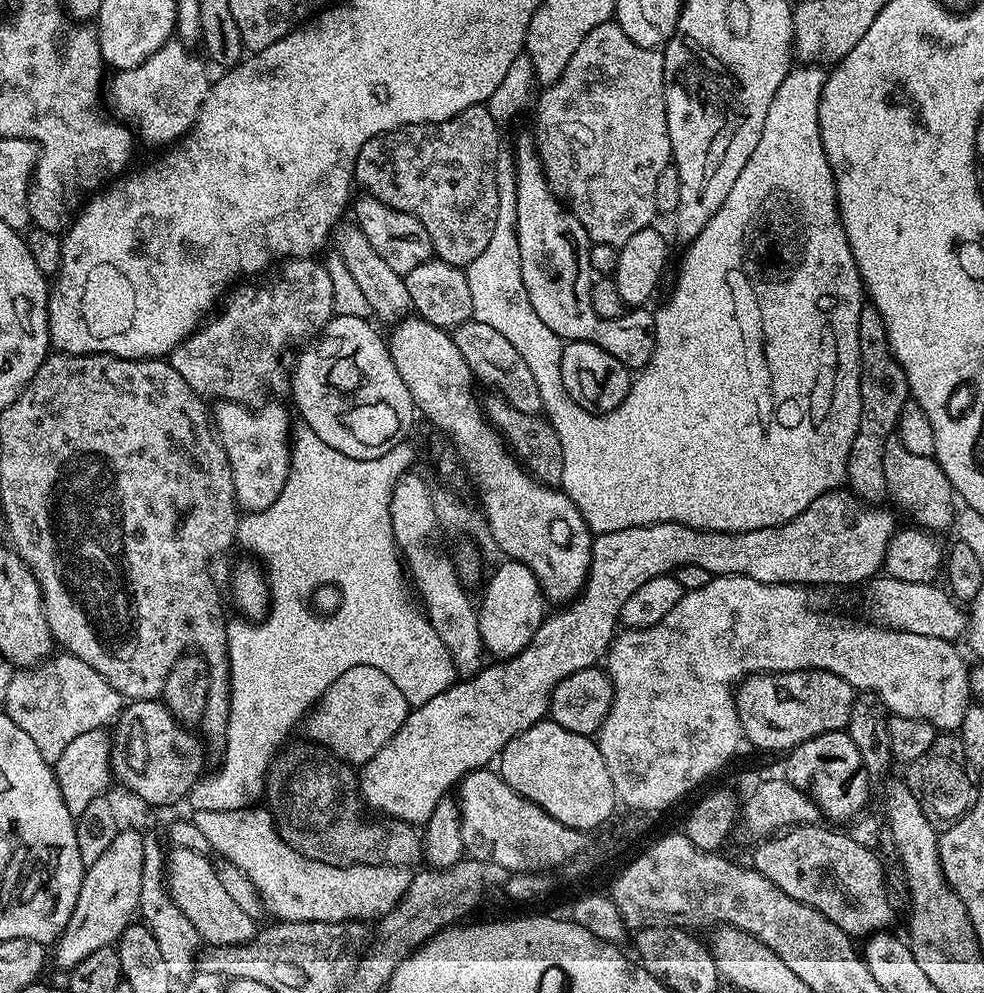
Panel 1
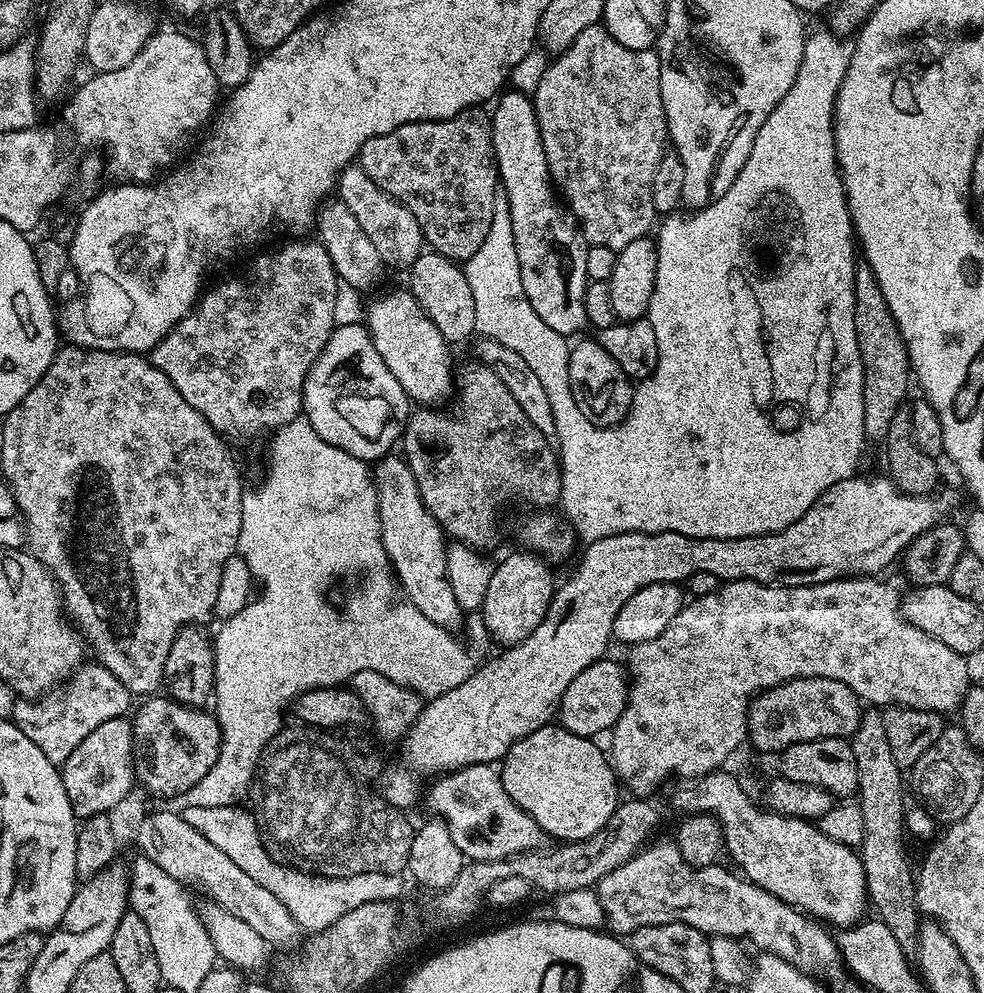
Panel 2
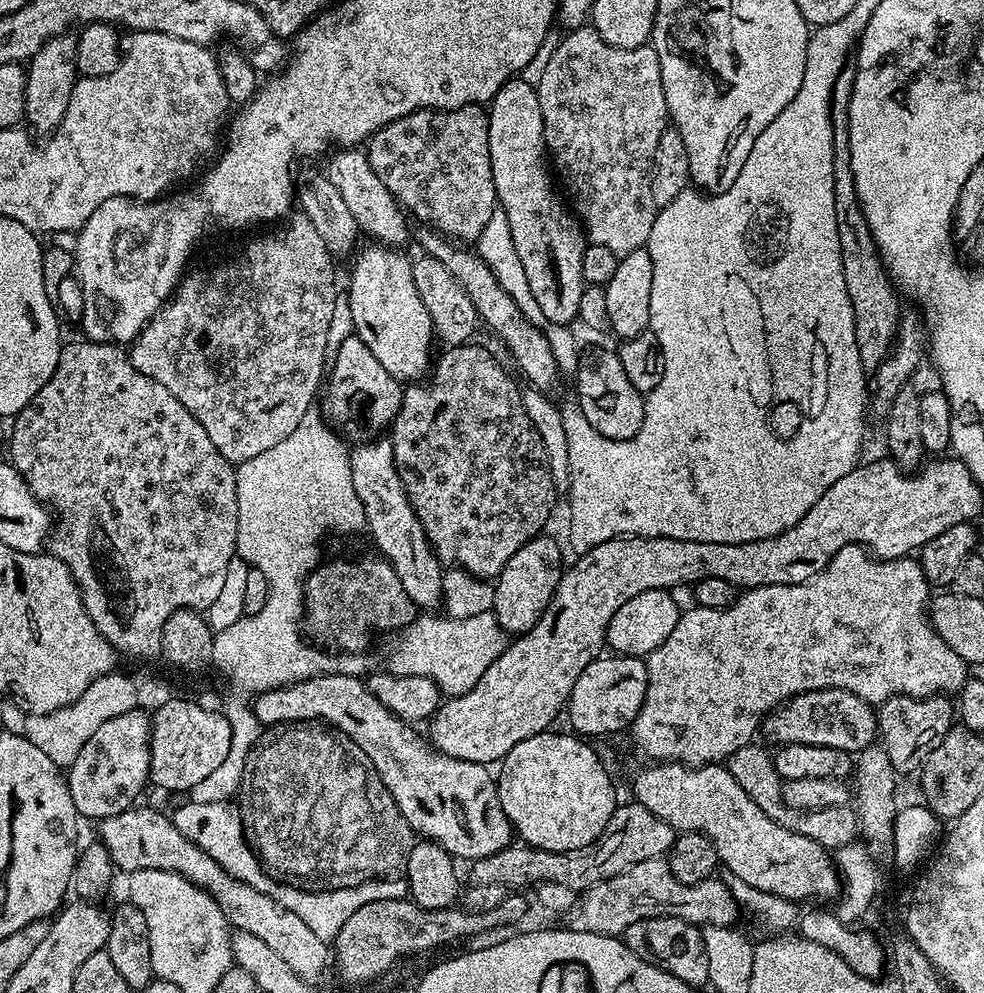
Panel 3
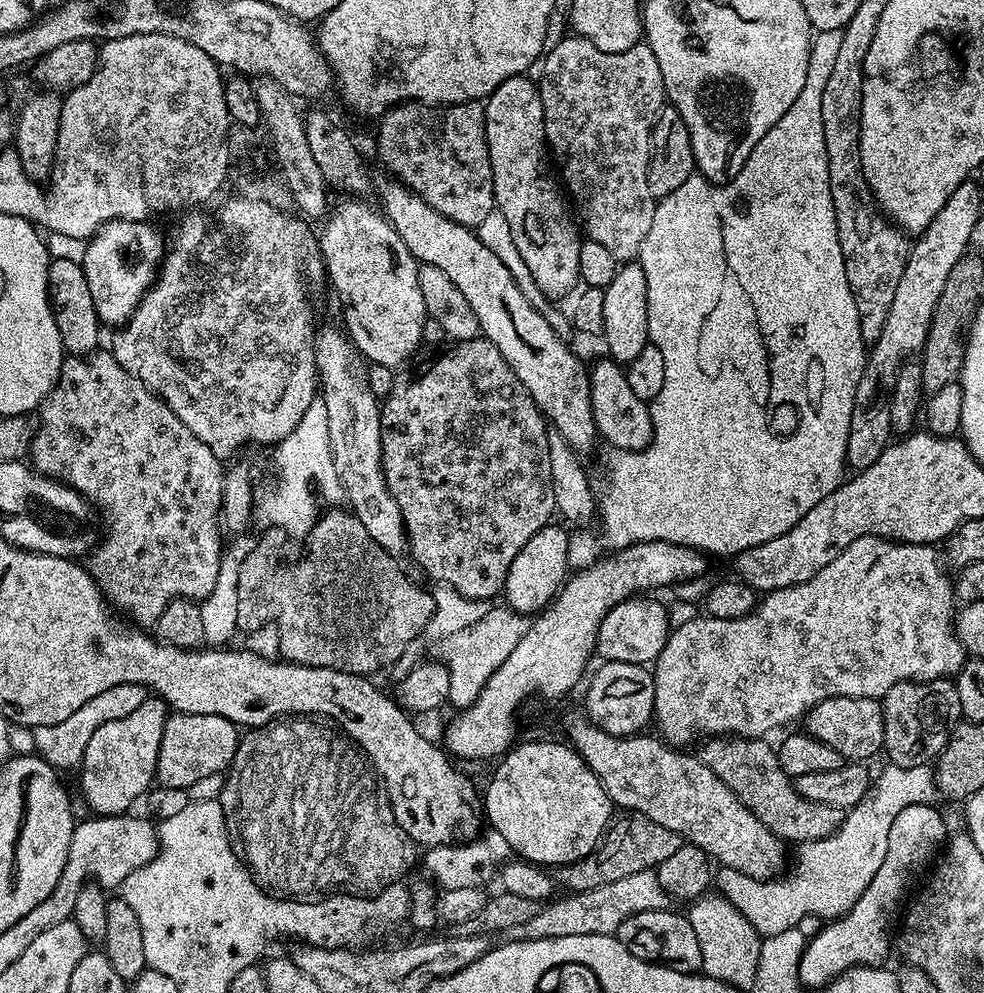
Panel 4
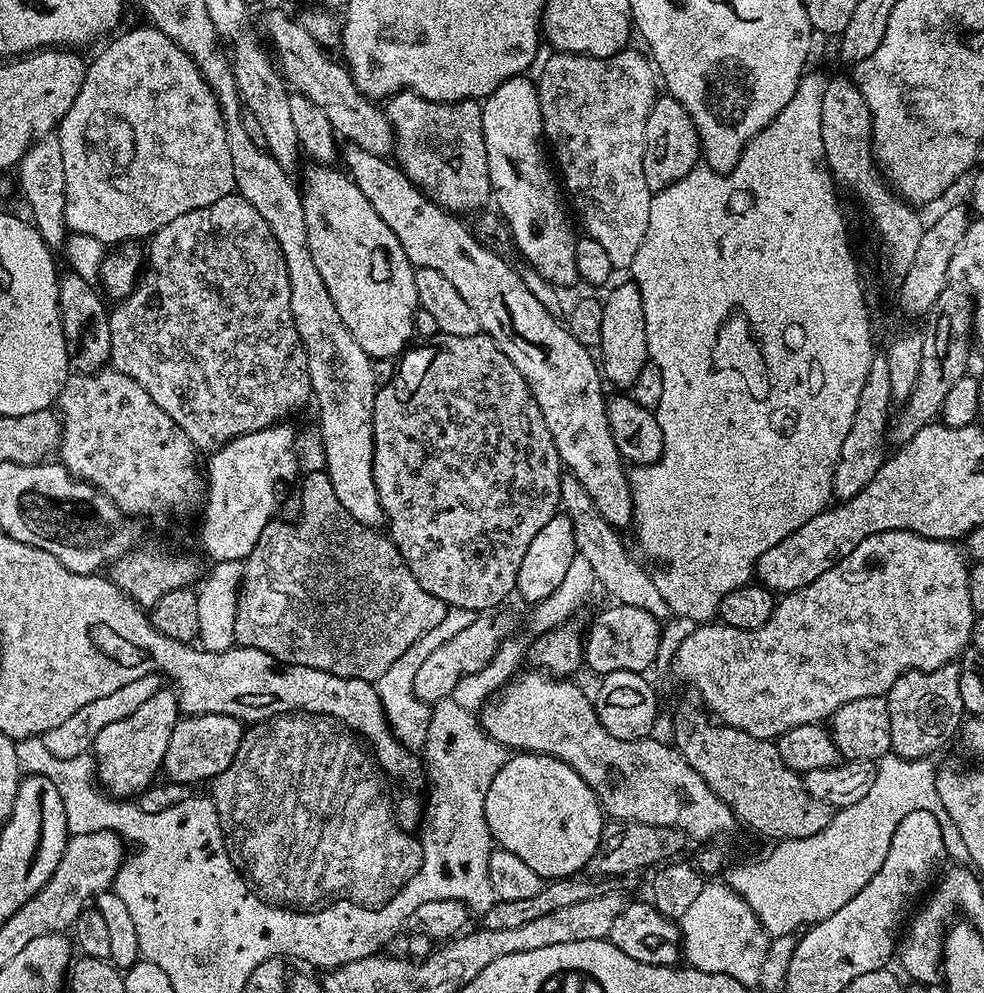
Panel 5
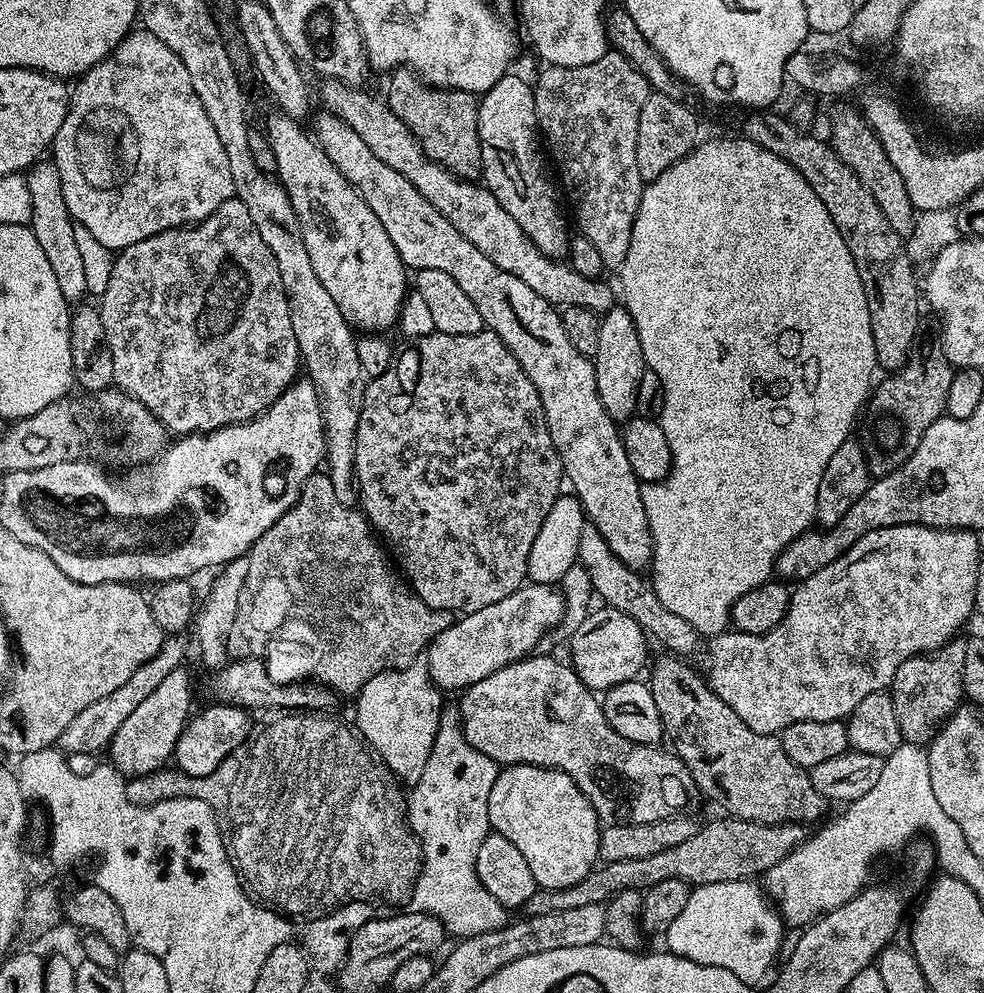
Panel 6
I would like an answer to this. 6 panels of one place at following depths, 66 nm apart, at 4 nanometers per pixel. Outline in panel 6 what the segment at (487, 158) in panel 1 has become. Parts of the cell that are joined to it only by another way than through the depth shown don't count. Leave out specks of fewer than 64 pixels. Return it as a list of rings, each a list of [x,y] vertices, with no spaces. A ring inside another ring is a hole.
[[[397,68],[387,77],[386,102],[402,122],[414,134],[422,150],[436,164],[447,168],[453,176],[473,182],[481,179],[482,146],[478,138],[477,93],[453,92],[450,88],[434,88],[424,83],[410,68]],[[389,79],[389,80],[388,80]]]

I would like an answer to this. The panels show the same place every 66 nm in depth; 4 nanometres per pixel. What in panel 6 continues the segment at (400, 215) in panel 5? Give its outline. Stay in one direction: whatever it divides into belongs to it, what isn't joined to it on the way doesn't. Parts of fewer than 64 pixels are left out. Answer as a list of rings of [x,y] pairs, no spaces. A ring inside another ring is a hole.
[[[320,110],[320,113],[311,121],[311,131],[314,139],[320,148],[342,170],[342,178],[358,190],[358,194],[374,210],[378,217],[378,222],[382,222],[386,234],[390,234],[390,242],[394,242],[394,250],[402,258],[404,267],[409,270],[442,270],[445,274],[450,274],[458,286],[478,306],[478,314],[482,314],[484,326],[487,331],[498,334],[502,342],[518,358],[522,370],[526,370],[526,378],[534,382],[534,390],[538,390],[538,398],[542,398],[542,410],[546,414],[546,426],[550,430],[550,438],[554,442],[554,450],[558,450],[560,464],[564,468],[564,475],[567,483],[572,483],[571,491],[580,499],[580,504],[584,508],[587,523],[602,537],[606,538],[606,544],[614,550],[627,568],[632,568],[635,572],[643,573],[652,563],[652,535],[650,526],[646,518],[646,506],[642,502],[642,481],[634,474],[634,469],[630,467],[630,458],[626,458],[626,446],[621,429],[617,421],[606,414],[606,406],[602,406],[602,398],[598,396],[598,382],[596,381],[596,365],[591,359],[578,350],[574,350],[574,342],[570,342],[564,329],[564,322],[561,313],[553,305],[549,304],[546,298],[534,294],[522,278],[514,278],[514,274],[506,274],[506,270],[498,270],[478,246],[471,242],[466,242],[398,170],[393,170],[391,166],[386,166],[378,157],[371,152],[370,146],[358,138],[342,118],[338,118],[332,112]]]

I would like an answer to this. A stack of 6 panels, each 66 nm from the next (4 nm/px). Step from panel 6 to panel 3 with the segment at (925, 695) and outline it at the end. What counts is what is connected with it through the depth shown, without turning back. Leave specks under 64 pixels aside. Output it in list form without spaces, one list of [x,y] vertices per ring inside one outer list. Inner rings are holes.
[[[947,695],[942,696],[892,696],[879,705],[876,713],[878,742],[890,758],[897,774],[915,773],[923,768],[926,758],[946,738],[954,723],[954,704]]]

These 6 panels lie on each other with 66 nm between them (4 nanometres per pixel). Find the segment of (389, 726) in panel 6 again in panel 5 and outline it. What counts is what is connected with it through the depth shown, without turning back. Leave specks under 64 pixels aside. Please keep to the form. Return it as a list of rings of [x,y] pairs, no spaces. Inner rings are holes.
[[[462,607],[448,608],[444,613],[442,621],[438,622],[433,629],[422,634],[422,637],[418,638],[418,640],[390,666],[389,670],[386,670],[385,674],[380,675],[374,682],[379,700],[382,702],[383,710],[387,715],[388,724],[405,747],[423,747],[426,738],[426,730],[429,729],[431,705],[425,703],[424,700],[417,699],[413,690],[414,676],[417,674],[419,667],[422,666],[423,660],[431,655],[431,652],[438,650],[438,647],[448,642],[451,638],[454,638],[454,635],[458,634],[459,631],[466,630],[467,626],[472,626],[478,616],[479,613],[472,610],[463,610]]]

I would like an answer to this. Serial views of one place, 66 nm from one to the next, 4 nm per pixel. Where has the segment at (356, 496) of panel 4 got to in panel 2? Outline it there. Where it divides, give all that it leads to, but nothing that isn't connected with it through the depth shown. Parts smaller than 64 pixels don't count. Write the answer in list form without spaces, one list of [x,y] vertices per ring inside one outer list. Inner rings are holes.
[[[389,454],[375,465],[374,483],[378,498],[378,518],[382,530],[382,546],[392,563],[392,571],[411,604],[418,606],[430,622],[449,630],[459,629],[462,609],[454,598],[447,578],[446,537],[440,524],[426,510],[418,484],[410,474],[408,463],[399,455]]]

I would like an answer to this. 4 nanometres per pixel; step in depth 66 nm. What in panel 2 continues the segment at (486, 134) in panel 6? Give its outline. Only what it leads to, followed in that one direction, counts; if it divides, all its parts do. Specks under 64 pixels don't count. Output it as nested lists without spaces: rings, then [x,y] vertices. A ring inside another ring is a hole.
[[[504,90],[495,104],[496,109],[490,112],[492,155],[496,158],[499,187],[508,200],[522,290],[526,290],[530,306],[534,306],[538,318],[542,318],[550,330],[565,338],[575,337],[580,334],[575,332],[589,327],[584,305],[584,288],[589,282],[585,241],[578,231],[575,216],[558,199],[548,175],[546,150],[542,150],[542,134],[533,97]]]

